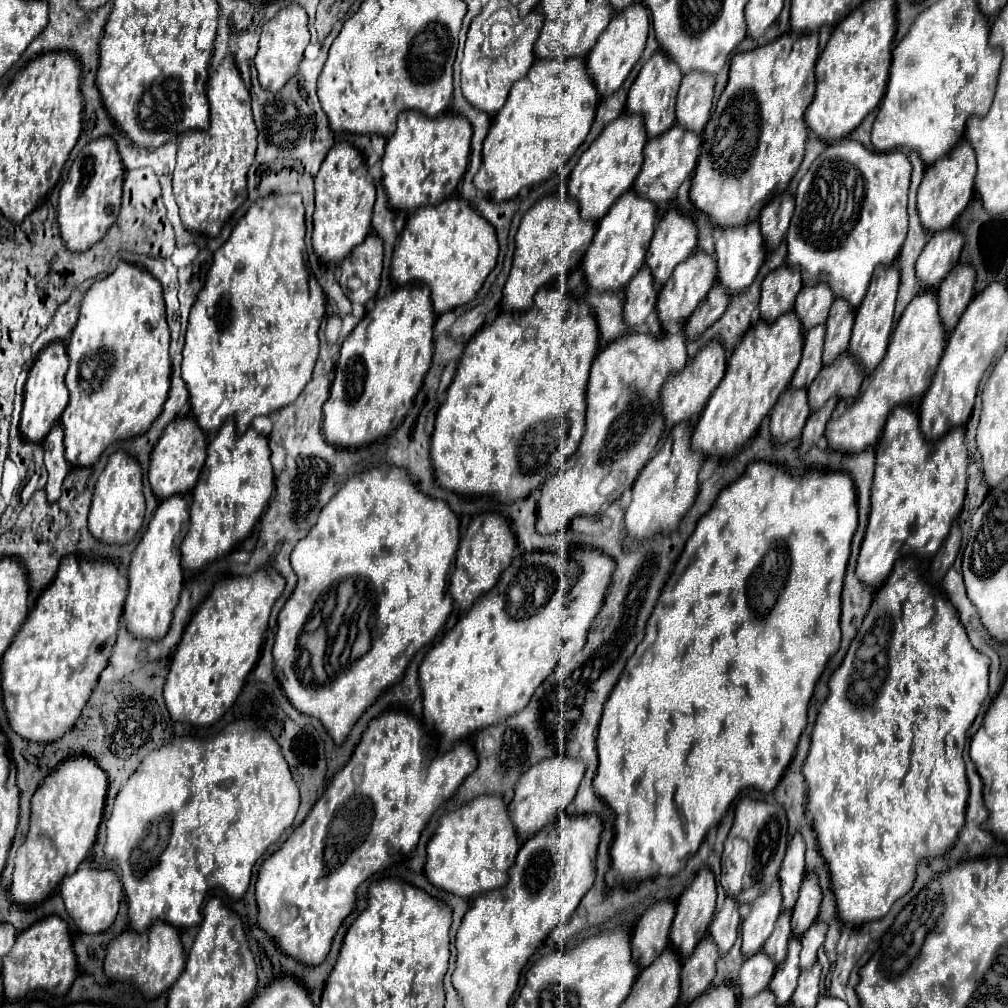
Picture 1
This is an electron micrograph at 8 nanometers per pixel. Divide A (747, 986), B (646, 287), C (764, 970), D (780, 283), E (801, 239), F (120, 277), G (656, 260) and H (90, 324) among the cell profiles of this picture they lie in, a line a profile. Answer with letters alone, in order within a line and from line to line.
A C
B
D
E
F H
G

